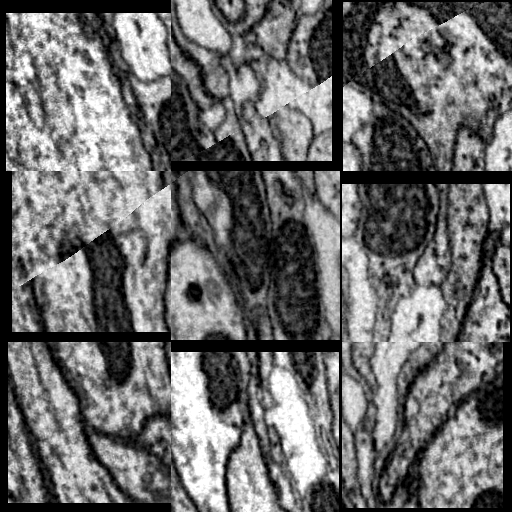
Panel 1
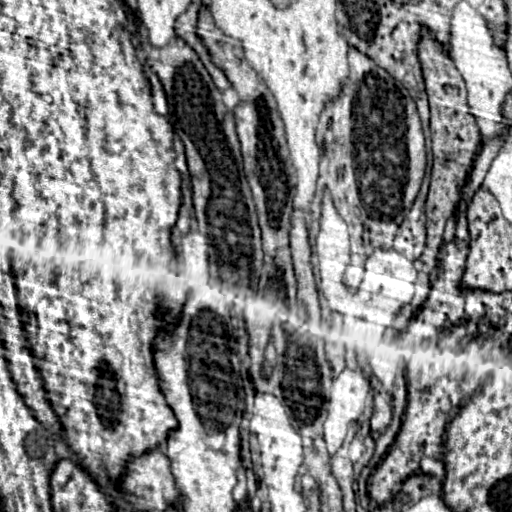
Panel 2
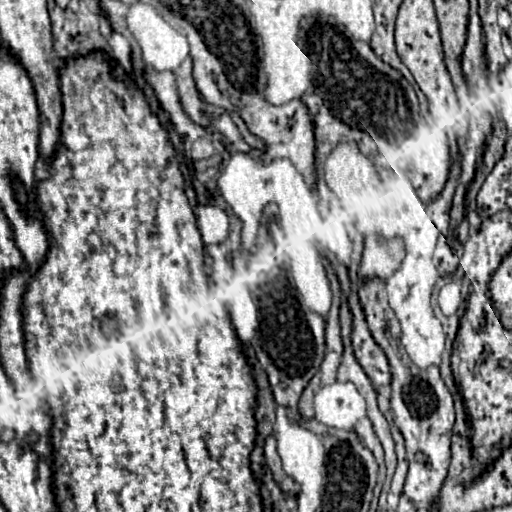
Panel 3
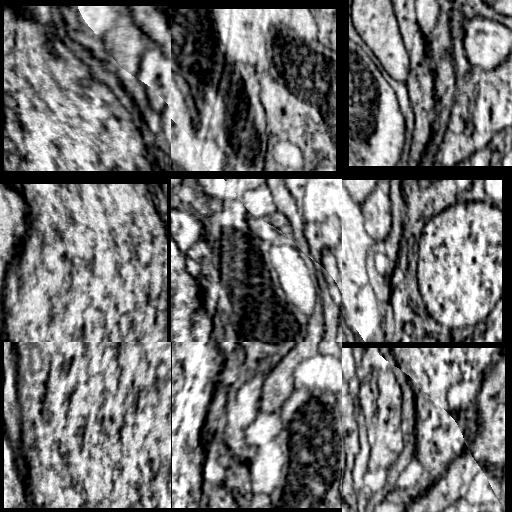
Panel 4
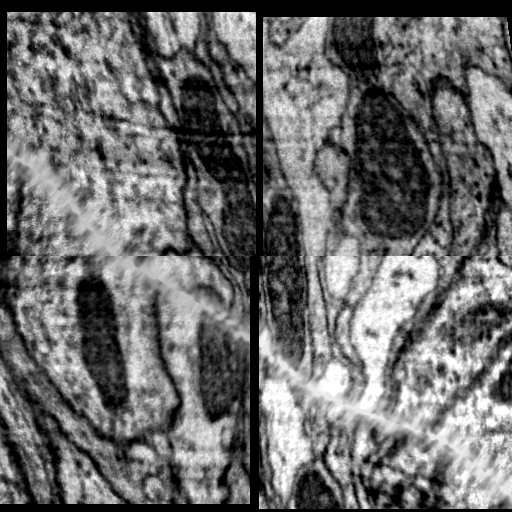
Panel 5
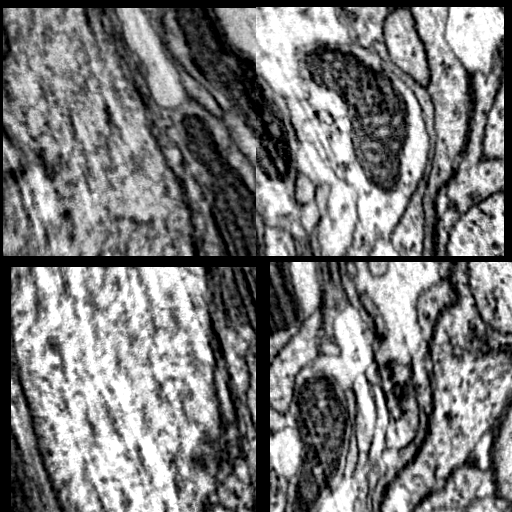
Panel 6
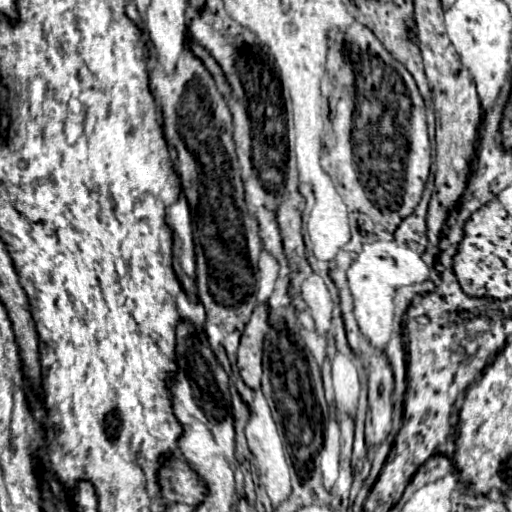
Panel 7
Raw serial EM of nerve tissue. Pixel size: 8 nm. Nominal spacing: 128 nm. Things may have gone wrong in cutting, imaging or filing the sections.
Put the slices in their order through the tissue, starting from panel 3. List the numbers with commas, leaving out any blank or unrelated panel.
3, 4, 6, 7, 2, 5, 1

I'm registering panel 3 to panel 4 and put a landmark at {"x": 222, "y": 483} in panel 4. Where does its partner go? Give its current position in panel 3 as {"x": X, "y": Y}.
{"x": 270, "y": 494}

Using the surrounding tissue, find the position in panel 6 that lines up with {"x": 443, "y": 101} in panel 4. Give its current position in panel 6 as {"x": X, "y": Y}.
{"x": 467, "y": 129}

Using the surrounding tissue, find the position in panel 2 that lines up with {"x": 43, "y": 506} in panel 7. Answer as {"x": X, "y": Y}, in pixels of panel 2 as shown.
{"x": 43, "y": 503}

